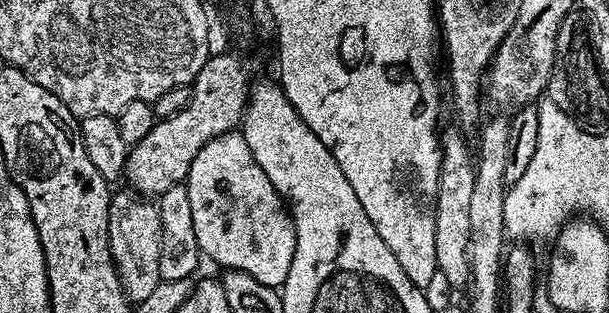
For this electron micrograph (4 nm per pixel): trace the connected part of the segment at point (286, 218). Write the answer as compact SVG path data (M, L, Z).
M242 133L222 134L199 150L187 173L185 185L189 192L193 232L197 232L200 255L204 259L212 258L223 270L249 272L249 276L253 276L253 280L261 280L261 284L282 287L295 255L295 222L269 176L261 172L261 164L253 160L253 152L249 152L249 144L245 144Z

